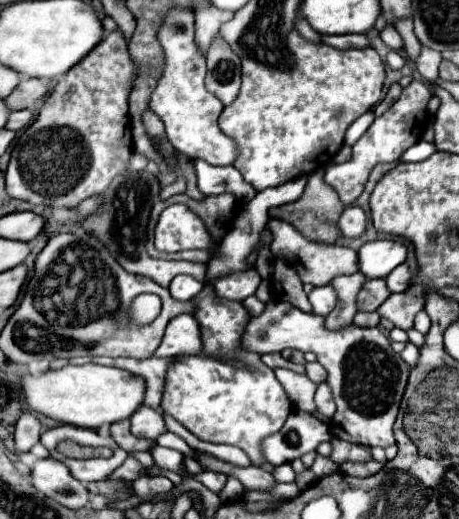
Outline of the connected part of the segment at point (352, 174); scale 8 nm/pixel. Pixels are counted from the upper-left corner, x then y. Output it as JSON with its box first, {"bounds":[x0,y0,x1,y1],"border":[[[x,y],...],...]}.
{"bounds":[325,81,431,205],"border":[[[411,81],[399,101],[381,117],[377,117],[373,121],[373,125],[363,133],[363,137],[353,145],[353,155],[347,163],[339,163],[339,165],[331,165],[325,171],[325,183],[331,185],[339,197],[343,205],[351,205],[365,189],[365,183],[369,181],[369,173],[377,163],[391,163],[397,161],[411,145],[415,145],[423,131],[425,131],[425,123],[427,123],[427,101],[431,99],[431,91],[427,87],[427,83],[423,81]]]}

